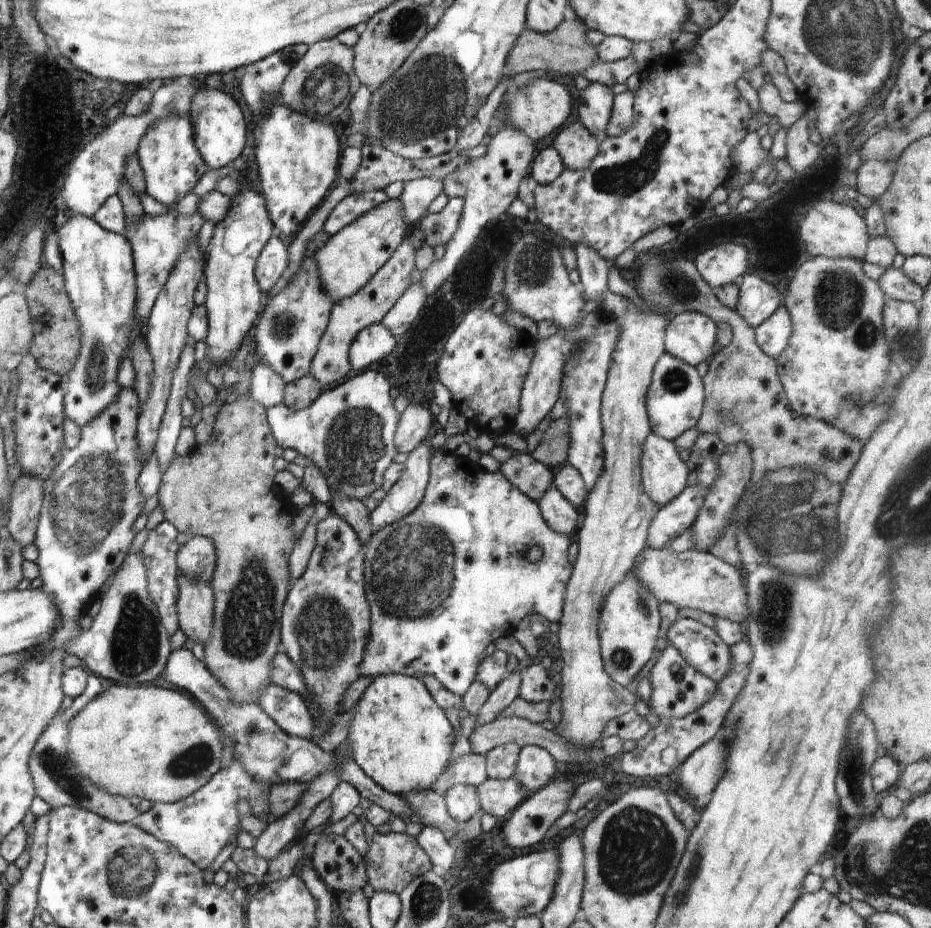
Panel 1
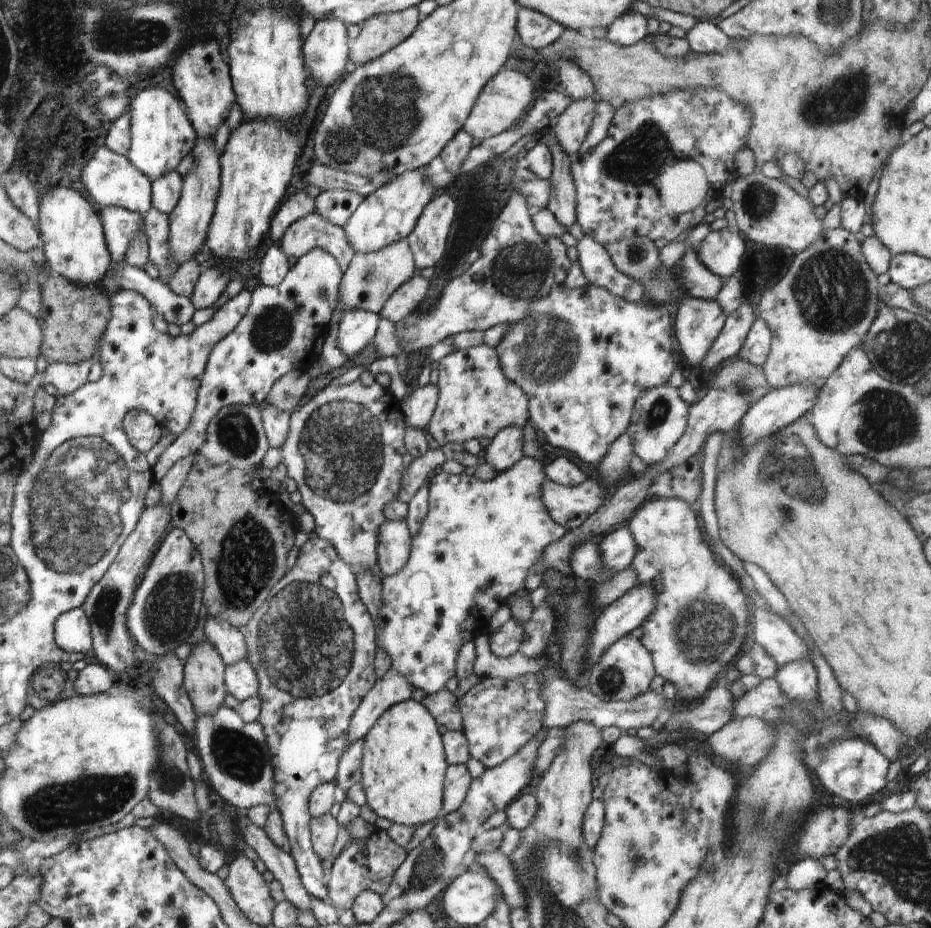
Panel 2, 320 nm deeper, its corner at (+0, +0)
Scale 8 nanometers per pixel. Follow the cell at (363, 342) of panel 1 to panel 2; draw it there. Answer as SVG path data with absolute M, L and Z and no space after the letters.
M348 309L339 320L338 346L348 358L370 346L378 330L379 314L365 309Z

